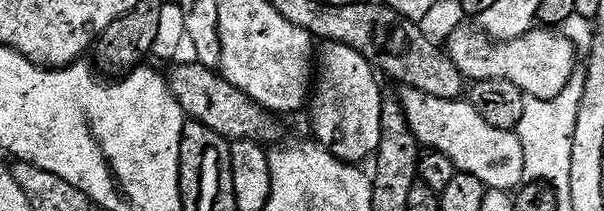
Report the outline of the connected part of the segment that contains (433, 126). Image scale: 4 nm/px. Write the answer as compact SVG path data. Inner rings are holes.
M408 88L400 92L407 124L425 150L443 152L460 173L479 176L489 190L513 192L526 181L523 144L514 131L491 128L468 100L439 100L439 96Z

